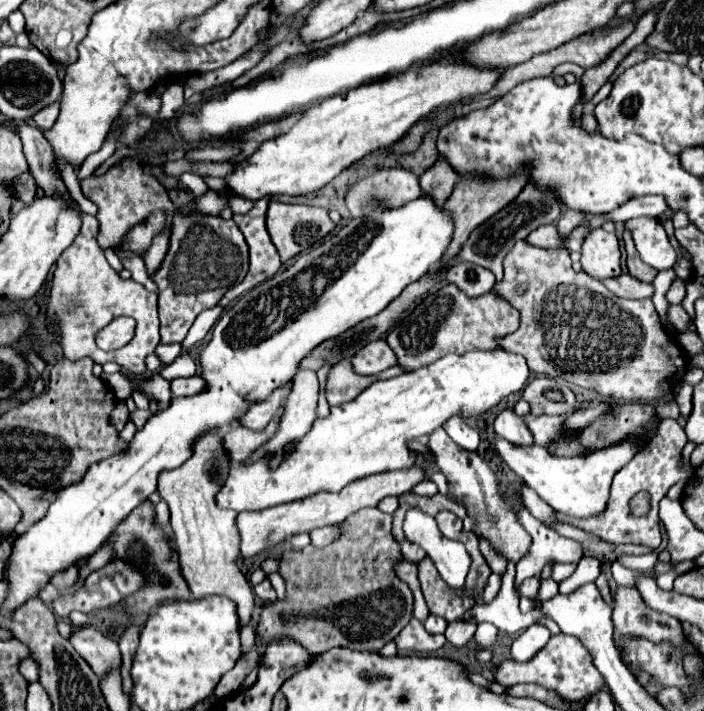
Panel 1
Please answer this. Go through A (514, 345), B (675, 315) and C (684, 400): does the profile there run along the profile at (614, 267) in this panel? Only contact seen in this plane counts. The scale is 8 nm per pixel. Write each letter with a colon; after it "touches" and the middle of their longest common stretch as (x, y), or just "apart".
A: touches (591, 275)
B: apart
C: apart

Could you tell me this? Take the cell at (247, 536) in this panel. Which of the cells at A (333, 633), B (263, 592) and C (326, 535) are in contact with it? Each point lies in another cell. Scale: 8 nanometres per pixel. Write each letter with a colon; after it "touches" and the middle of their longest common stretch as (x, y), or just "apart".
A: touches (357, 511)
B: apart
C: touches (325, 525)

